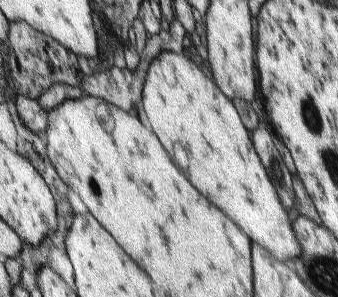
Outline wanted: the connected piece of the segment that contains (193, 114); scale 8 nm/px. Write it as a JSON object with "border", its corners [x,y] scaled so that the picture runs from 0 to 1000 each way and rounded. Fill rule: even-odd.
{"border":[[[482,172],[447,205],[417,347],[459,455],[470,455],[470,468],[494,481],[494,508],[530,535],[530,562],[577,603],[577,630],[589,630],[618,677],[660,697],[660,710],[743,791],[749,818],[837,882],[893,855],[893,822],[861,764],[849,704],[749,502],[737,441],[719,428],[695,350],[648,306],[645,283],[547,192],[547,178]]]}

